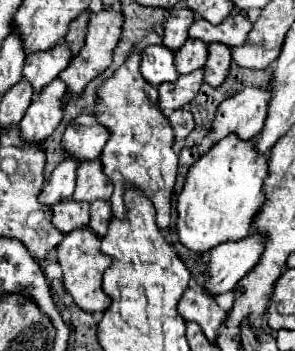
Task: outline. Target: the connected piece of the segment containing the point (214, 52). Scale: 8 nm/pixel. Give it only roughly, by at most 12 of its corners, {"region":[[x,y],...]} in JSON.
{"region":[[211,43],[203,81],[219,87],[231,63],[223,43]]}

